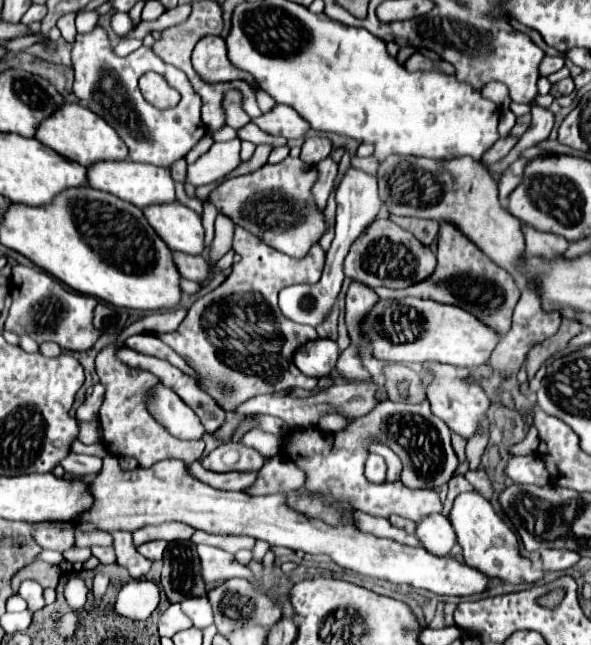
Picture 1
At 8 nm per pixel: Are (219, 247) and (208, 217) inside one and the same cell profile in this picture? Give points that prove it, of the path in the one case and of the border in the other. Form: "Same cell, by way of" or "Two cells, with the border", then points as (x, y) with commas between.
Two cells, with the border (208, 249), (211, 246), (211, 243), (214, 239), (214, 224), (218, 214)

